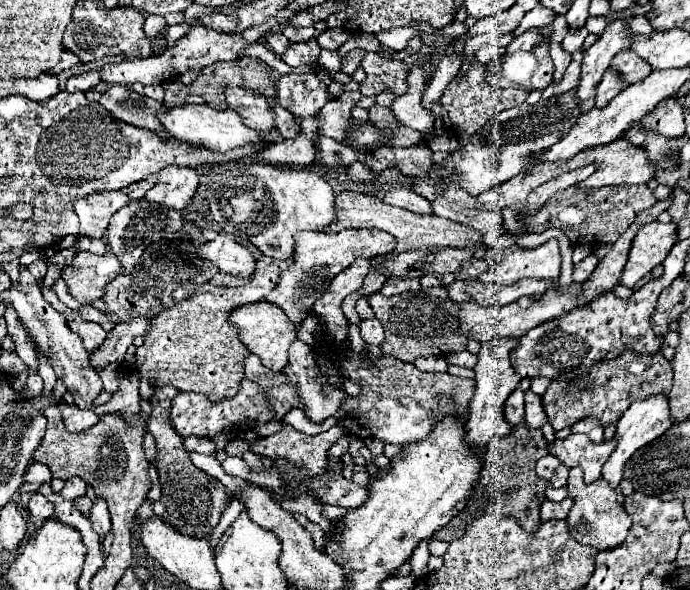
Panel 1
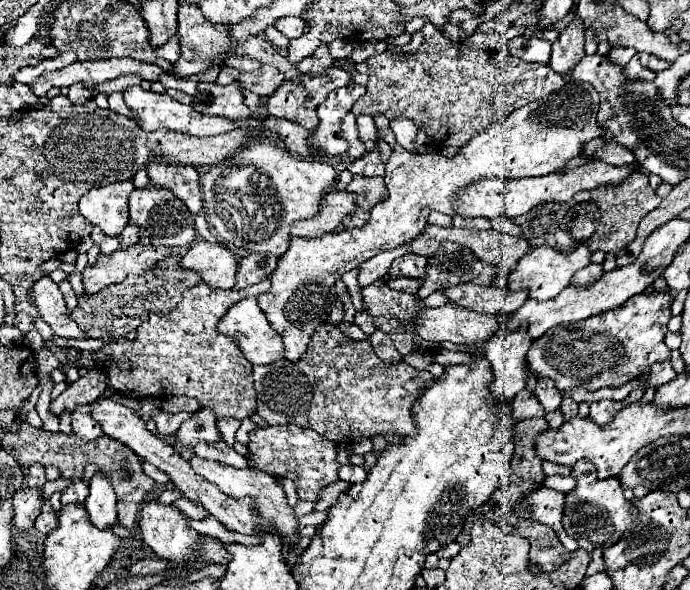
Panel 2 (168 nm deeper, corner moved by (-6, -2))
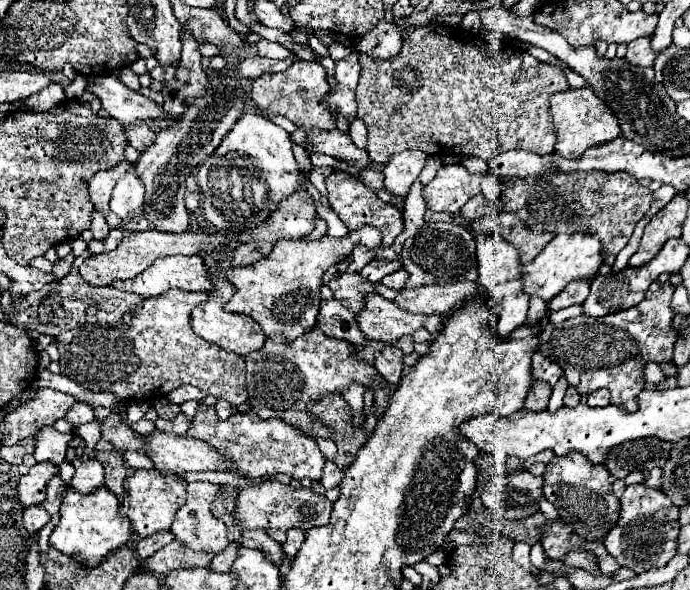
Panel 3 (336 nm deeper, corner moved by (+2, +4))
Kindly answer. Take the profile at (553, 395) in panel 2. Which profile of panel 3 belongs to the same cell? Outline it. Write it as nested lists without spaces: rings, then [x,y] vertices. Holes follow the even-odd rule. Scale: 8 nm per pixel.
[[[534,353],[532,355],[532,377],[554,387],[558,383],[558,379],[562,377],[562,369],[556,363],[548,361],[544,355]]]

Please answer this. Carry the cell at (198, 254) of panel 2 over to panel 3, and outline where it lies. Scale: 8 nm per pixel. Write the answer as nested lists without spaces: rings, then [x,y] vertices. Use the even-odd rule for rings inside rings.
[[[200,255],[160,257],[148,269],[126,281],[112,283],[118,289],[132,291],[142,297],[156,297],[172,287],[184,291],[210,291],[212,273]]]

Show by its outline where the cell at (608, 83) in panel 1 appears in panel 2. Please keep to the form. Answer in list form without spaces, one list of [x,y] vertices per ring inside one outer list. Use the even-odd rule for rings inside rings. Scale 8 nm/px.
[[[634,55],[630,59],[630,63],[624,67],[624,75],[628,79],[636,79],[636,81],[652,81],[656,77],[654,71],[648,71],[648,67],[644,67],[638,59],[638,55]]]

